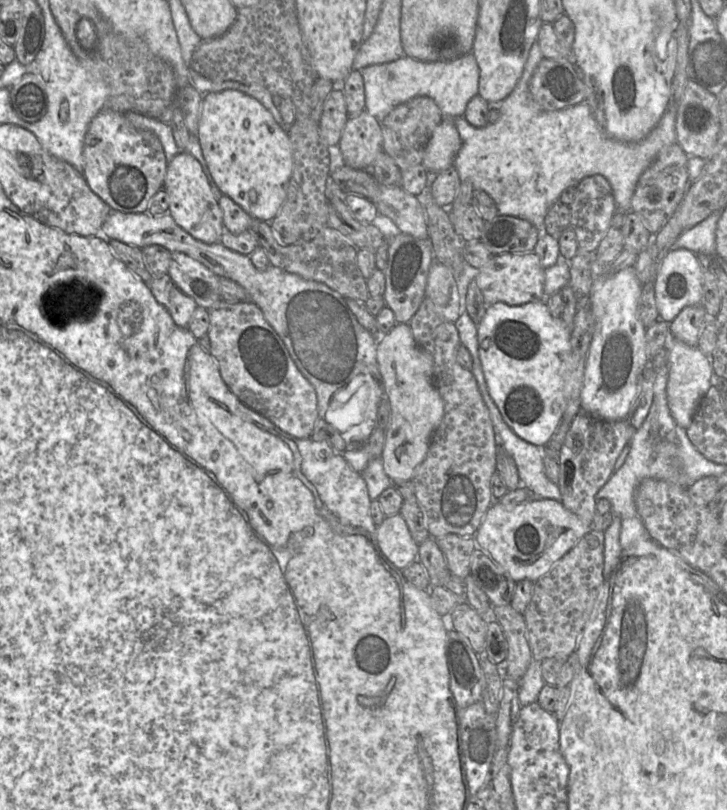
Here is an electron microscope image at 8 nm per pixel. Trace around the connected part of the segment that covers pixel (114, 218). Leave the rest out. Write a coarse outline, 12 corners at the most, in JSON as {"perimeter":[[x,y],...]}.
{"perimeter":[[169,213],[100,235],[159,245],[242,286],[348,450],[386,392],[377,335],[323,283],[207,244]]}

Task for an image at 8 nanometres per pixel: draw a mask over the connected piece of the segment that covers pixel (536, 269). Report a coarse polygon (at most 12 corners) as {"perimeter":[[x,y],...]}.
{"perimeter":[[534,252],[492,255],[474,278],[487,305],[545,301]]}

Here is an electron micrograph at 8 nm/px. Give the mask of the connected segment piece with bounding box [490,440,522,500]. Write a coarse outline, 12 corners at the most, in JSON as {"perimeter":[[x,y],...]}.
{"perimeter":[[495,443],[493,499],[522,486],[513,457]]}

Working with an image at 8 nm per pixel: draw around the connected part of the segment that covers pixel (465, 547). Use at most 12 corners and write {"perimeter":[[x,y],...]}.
{"perimeter":[[446,534],[435,538],[452,575],[471,574],[473,537]]}

